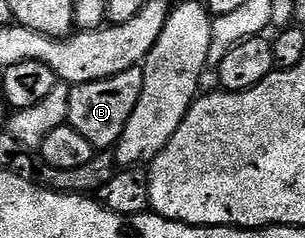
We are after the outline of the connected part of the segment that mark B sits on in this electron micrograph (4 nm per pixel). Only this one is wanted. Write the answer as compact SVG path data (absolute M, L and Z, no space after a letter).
M142 68L121 71L121 75L113 75L109 79L71 86L67 124L73 127L73 131L85 135L97 151L114 150L125 131L125 123L129 123L129 115L133 115L133 107L137 107L137 99L141 99L142 86Z

